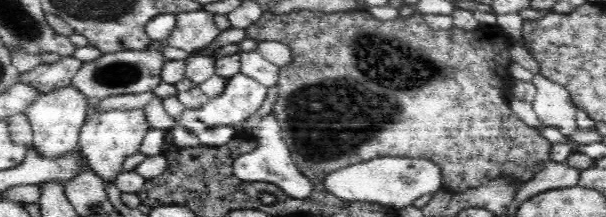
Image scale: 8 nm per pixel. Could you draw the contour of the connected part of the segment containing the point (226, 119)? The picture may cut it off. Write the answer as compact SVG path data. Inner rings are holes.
M236 74L230 77L229 84L222 91L220 96L209 99L204 106L200 108L183 108L180 118L176 119L178 127L186 128L188 133L199 135L202 131L210 128L211 126L224 126L241 123L249 116L252 116L262 106L262 102L266 100L267 87L260 84L244 74Z

